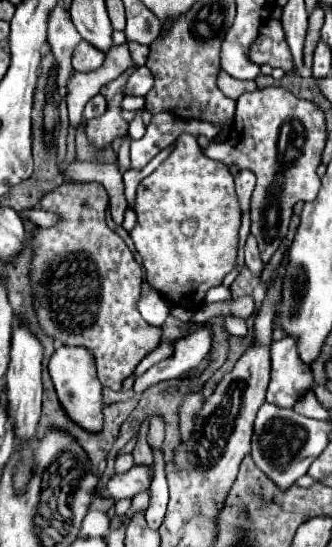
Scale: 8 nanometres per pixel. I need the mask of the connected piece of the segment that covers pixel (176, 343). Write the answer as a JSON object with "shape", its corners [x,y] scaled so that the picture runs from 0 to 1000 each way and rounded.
{"shape":[[[614,598],[602,605],[584,605],[566,616],[512,623],[512,631],[524,638],[518,653],[482,660],[476,667],[452,671],[434,686],[422,686],[404,697],[404,722],[416,726],[440,707],[452,707],[476,697],[548,689],[572,675],[596,671],[608,664],[608,656],[627,649],[633,627],[639,627],[639,609],[633,609],[627,598]]]}

